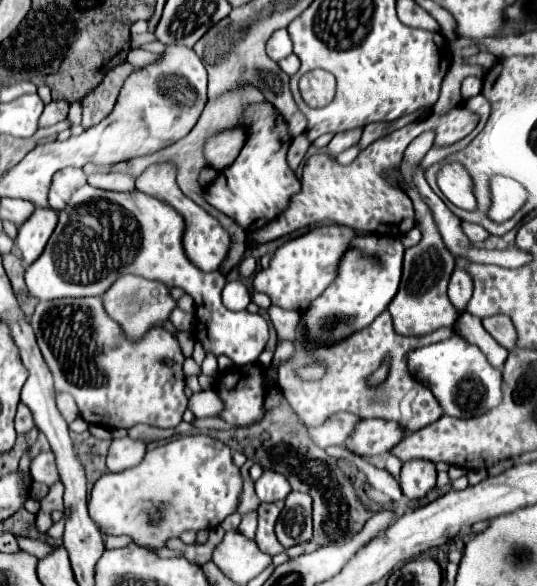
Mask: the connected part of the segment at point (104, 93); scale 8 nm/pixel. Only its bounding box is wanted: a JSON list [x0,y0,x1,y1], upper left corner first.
[82,64,132,128]

